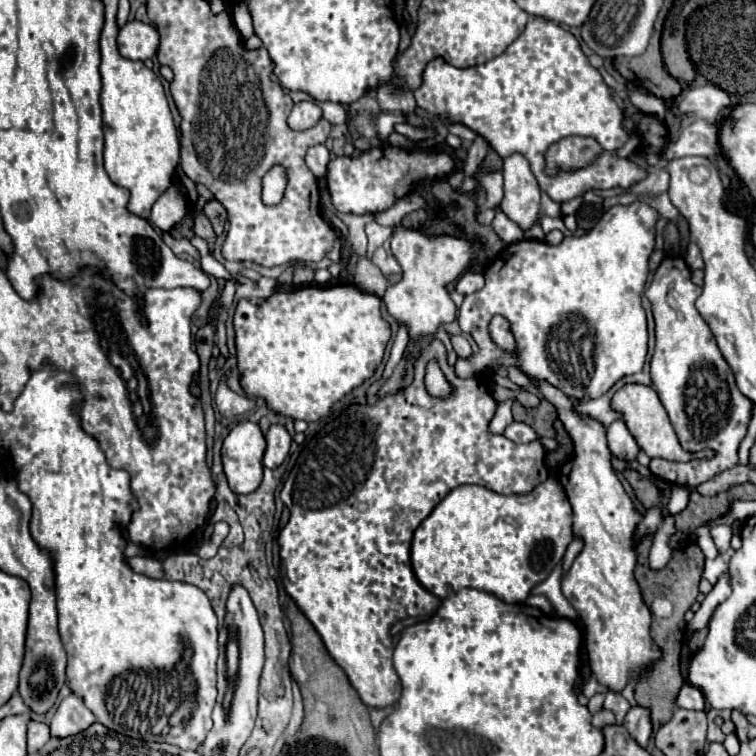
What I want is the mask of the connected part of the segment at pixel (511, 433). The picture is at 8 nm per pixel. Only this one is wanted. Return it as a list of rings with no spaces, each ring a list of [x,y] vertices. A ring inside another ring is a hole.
[[[511,423],[507,429],[505,429],[505,437],[515,441],[515,443],[531,443],[537,439],[535,431],[527,425],[527,423]]]

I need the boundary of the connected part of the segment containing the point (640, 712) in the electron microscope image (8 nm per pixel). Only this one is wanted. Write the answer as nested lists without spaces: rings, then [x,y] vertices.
[[[635,705],[629,709],[629,713],[625,715],[625,727],[627,731],[631,733],[631,737],[641,745],[645,747],[649,737],[651,737],[651,711],[641,707],[641,705]]]

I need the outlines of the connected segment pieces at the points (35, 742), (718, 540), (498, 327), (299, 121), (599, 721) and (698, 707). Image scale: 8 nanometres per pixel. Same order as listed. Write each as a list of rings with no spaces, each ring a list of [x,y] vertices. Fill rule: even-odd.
[[[31,721],[29,723],[29,741],[27,741],[27,751],[33,753],[33,751],[39,751],[47,741],[49,741],[49,727],[45,723],[37,723],[37,721]]]
[[[715,525],[715,527],[711,527],[711,535],[713,535],[713,541],[715,541],[719,553],[725,553],[729,549],[731,527],[729,525]]]
[[[493,317],[491,319],[491,325],[489,325],[489,331],[491,331],[491,337],[493,341],[501,347],[501,349],[507,349],[507,351],[513,351],[515,349],[515,339],[509,331],[509,323],[505,317]]]
[[[301,101],[301,103],[295,103],[287,123],[293,131],[307,131],[307,129],[315,127],[321,117],[323,117],[323,113],[321,113],[319,105],[311,103],[311,101]]]
[[[601,709],[601,711],[597,711],[597,713],[593,715],[593,727],[601,729],[601,727],[605,727],[605,725],[609,725],[609,723],[615,723],[615,717],[613,717],[611,711]]]
[[[685,683],[685,685],[681,687],[681,691],[677,693],[675,703],[677,703],[677,707],[681,707],[681,709],[691,709],[691,711],[703,711],[703,707],[705,707],[703,693],[701,693],[697,687],[687,685],[687,683]]]

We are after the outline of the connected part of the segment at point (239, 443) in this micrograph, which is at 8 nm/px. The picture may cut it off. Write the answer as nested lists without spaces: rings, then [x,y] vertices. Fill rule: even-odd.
[[[237,423],[225,437],[221,457],[233,493],[251,493],[259,487],[263,477],[263,451],[265,437],[257,423]]]

